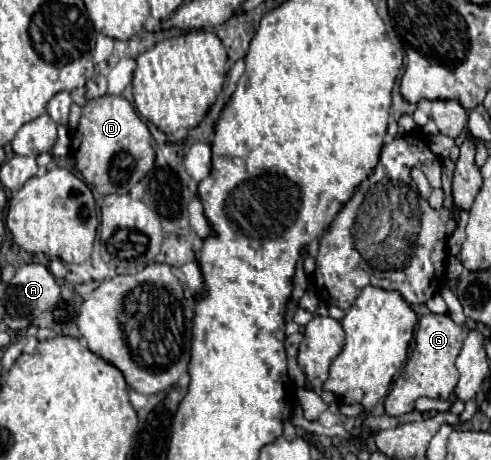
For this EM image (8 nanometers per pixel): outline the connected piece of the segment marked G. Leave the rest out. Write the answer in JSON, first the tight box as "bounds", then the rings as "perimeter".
{"bounds":[384,314,468,416],"perimeter":[[[424,314],[420,318],[418,330],[416,330],[416,346],[412,348],[402,374],[396,378],[396,382],[392,384],[384,400],[384,410],[388,416],[402,416],[412,412],[414,402],[418,398],[436,398],[436,400],[450,398],[458,382],[454,360],[460,352],[460,344],[466,334],[468,334],[468,328],[458,326],[448,314]]]}

